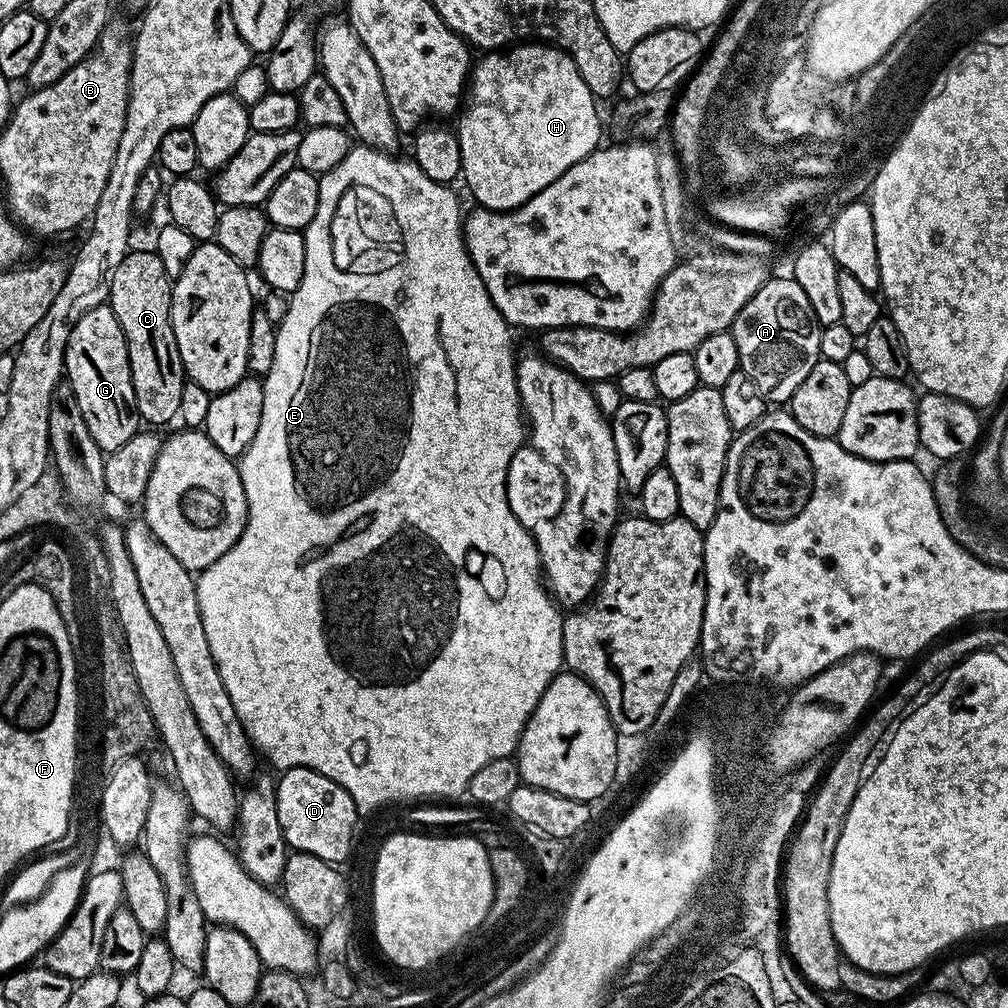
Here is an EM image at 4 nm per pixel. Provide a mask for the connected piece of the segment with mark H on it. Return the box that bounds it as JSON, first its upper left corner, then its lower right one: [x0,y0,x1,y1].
[458,42,601,212]

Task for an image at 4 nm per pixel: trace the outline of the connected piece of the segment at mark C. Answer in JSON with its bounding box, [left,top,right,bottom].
[107,250,186,426]

